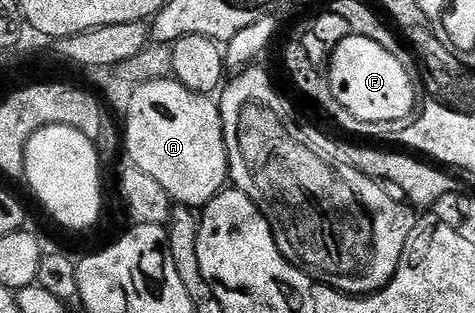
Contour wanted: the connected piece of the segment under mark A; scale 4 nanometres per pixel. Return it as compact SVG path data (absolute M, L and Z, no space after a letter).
M173 78L137 85L133 92L130 109L126 112L126 144L124 140L124 152L126 148L130 155L129 163L144 170L144 174L152 174L152 178L156 178L156 182L164 186L171 201L178 203L179 200L190 208L201 209L217 192L227 187L230 174L217 103L209 95L188 90Z

